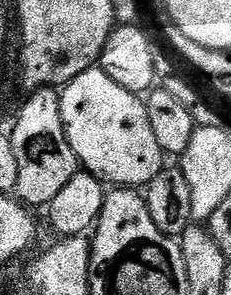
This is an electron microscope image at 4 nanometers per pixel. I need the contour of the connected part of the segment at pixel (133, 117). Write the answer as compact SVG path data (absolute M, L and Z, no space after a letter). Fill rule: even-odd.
M101 66L89 67L61 88L60 117L64 117L64 133L79 164L103 183L145 189L162 172L164 153L152 134L145 102L112 81Z

